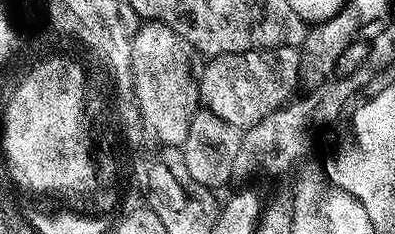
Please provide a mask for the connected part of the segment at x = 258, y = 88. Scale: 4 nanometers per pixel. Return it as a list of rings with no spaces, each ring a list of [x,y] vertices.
[[[256,49],[246,53],[222,53],[212,58],[206,64],[209,66],[199,73],[200,104],[239,131],[255,127],[265,115],[290,100],[289,91],[297,79],[299,57],[296,52],[284,53],[278,55],[268,49]]]

